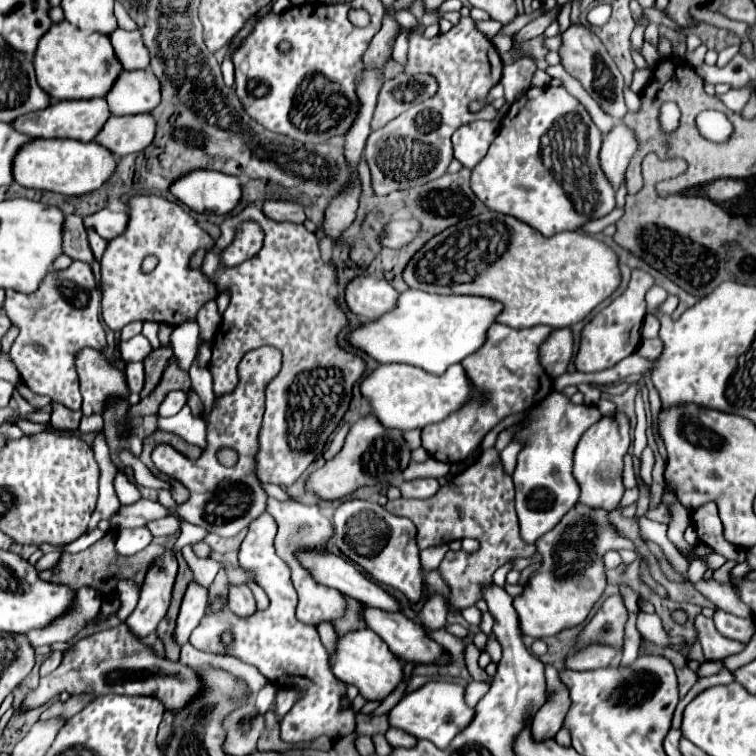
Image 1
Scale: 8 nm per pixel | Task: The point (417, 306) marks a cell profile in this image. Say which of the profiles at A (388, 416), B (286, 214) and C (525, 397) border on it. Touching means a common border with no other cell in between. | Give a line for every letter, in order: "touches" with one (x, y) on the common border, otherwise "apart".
A: touches (420, 368)
B: apart
C: touches (480, 345)

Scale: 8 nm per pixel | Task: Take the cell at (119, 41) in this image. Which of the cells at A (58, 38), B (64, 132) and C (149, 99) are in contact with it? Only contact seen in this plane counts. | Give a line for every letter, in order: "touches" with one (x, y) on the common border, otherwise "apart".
A: touches (115, 53)
B: apart
C: touches (136, 69)

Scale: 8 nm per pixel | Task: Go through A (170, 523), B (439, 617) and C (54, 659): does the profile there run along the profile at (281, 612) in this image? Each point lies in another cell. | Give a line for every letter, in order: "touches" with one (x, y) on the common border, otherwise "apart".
A: apart
B: apart
C: apart

